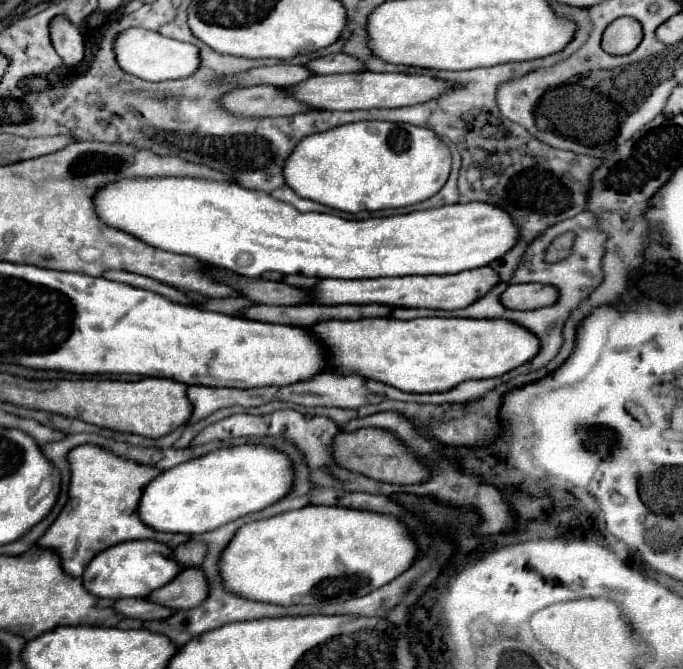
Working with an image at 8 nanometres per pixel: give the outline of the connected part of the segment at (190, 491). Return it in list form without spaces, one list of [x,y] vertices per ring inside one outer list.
[[[264,445],[216,449],[194,461],[176,465],[170,471],[162,471],[144,489],[138,515],[150,529],[198,535],[276,503],[290,493],[292,483],[292,463],[276,449]]]

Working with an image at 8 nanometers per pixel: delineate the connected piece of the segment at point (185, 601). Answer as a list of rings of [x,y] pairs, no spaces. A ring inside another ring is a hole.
[[[188,567],[182,569],[178,577],[174,577],[170,583],[154,591],[148,597],[148,601],[154,601],[172,611],[180,611],[180,609],[198,607],[206,599],[206,593],[208,593],[208,585],[204,573],[196,567]]]

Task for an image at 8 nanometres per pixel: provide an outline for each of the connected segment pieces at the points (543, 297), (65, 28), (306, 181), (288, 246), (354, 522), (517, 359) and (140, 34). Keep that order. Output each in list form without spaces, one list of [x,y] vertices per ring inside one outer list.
[[[524,283],[524,285],[508,285],[500,295],[500,301],[506,309],[540,309],[552,305],[558,299],[558,289],[540,283]]]
[[[58,15],[58,17],[52,19],[50,37],[52,37],[52,45],[58,51],[58,55],[62,57],[64,65],[72,67],[72,65],[82,61],[82,57],[84,57],[84,39],[82,39],[78,27],[74,27],[68,17]]]
[[[358,121],[304,137],[286,161],[286,185],[298,195],[338,211],[380,211],[430,199],[448,181],[450,167],[450,149],[432,129],[408,123]]]
[[[146,177],[146,179],[116,181],[114,185],[102,185],[102,189],[98,189],[98,195],[94,195],[94,211],[98,213],[98,219],[104,225],[110,225],[114,229],[122,229],[126,233],[134,231],[132,233],[134,237],[142,239],[148,245],[154,245],[156,249],[190,255],[190,257],[194,257],[194,259],[198,259],[202,263],[208,263],[212,267],[224,267],[228,271],[242,273],[246,277],[260,277],[264,271],[275,271],[285,275],[299,273],[319,279],[374,279],[374,277],[402,277],[402,275],[450,275],[450,273],[460,273],[460,271],[466,271],[466,269],[476,269],[476,267],[490,265],[492,261],[502,257],[502,253],[512,249],[514,243],[518,241],[518,229],[516,229],[514,221],[510,219],[510,215],[506,211],[498,209],[496,205],[488,205],[488,203],[456,203],[456,205],[446,205],[446,207],[428,209],[428,211],[414,211],[414,213],[408,213],[408,215],[370,217],[370,219],[356,221],[356,219],[342,219],[342,217],[330,215],[330,213],[300,213],[296,207],[274,199],[270,193],[258,193],[258,191],[252,191],[252,189],[244,189],[238,183],[230,183],[230,181],[210,181],[210,179],[194,179],[194,177],[190,177],[190,179],[182,179],[182,177]]]
[[[306,505],[296,511],[286,511],[268,519],[246,523],[234,533],[218,559],[224,589],[250,601],[272,605],[318,605],[342,603],[354,597],[364,597],[374,589],[402,575],[416,559],[416,543],[404,523],[382,513],[364,513],[346,507]]]
[[[372,317],[370,321],[322,321],[322,325],[312,325],[310,331],[314,337],[318,337],[318,341],[326,341],[326,349],[334,353],[334,365],[330,365],[330,371],[340,375],[368,377],[408,393],[438,393],[448,391],[468,379],[500,377],[530,361],[538,353],[538,337],[504,319],[422,317],[400,321],[394,317]]]
[[[146,29],[122,31],[114,41],[114,53],[122,71],[140,77],[144,81],[168,81],[168,79],[188,77],[200,65],[200,51],[192,43],[176,41]]]

